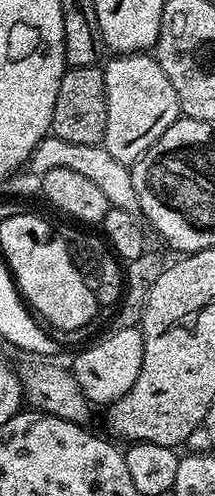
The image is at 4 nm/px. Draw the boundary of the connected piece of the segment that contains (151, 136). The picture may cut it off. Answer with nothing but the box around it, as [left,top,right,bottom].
[101,52,181,164]

